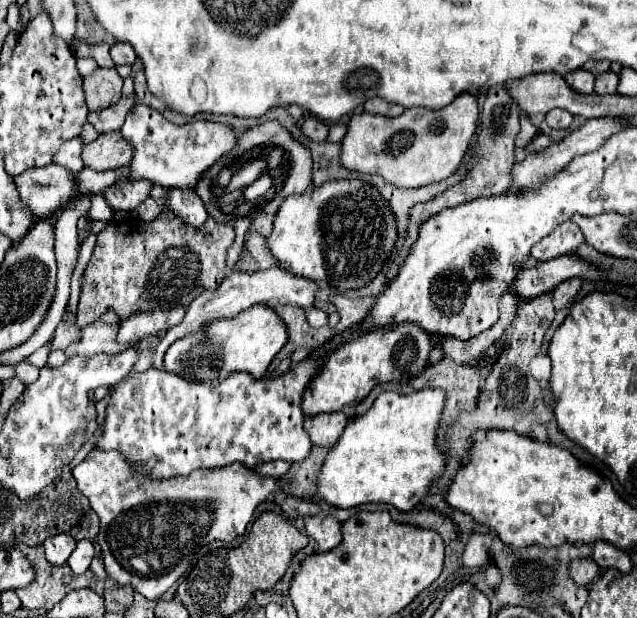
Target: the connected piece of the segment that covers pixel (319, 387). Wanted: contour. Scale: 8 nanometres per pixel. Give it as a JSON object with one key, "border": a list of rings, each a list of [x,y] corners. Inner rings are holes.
{"border":[[[416,324],[382,326],[360,334],[358,338],[342,344],[334,350],[310,380],[302,396],[304,416],[316,416],[320,412],[336,412],[342,406],[362,402],[370,390],[380,382],[406,382],[418,376],[426,368],[426,358],[432,350],[428,334]]]}

